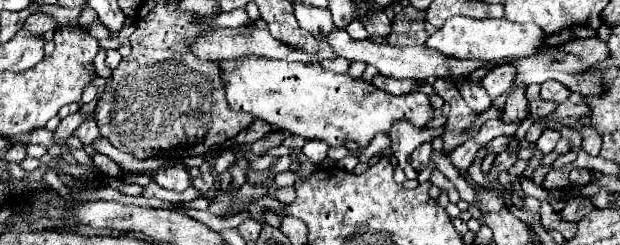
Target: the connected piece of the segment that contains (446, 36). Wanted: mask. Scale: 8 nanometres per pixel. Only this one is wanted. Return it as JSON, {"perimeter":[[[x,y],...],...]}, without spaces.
{"perimeter":[[[465,16],[449,18],[441,30],[429,36],[427,46],[439,50],[445,56],[481,60],[481,62],[505,62],[537,54],[547,46],[547,34],[537,24],[515,24],[505,18],[501,20],[469,20]]]}

